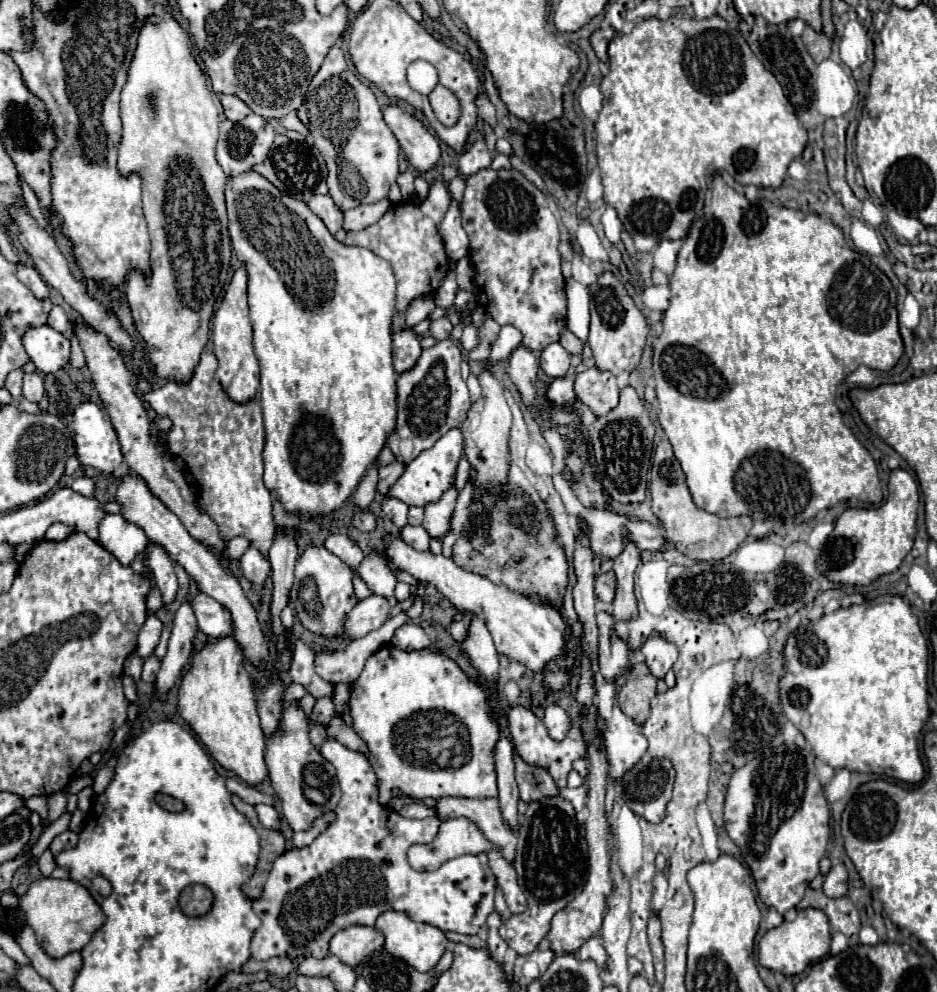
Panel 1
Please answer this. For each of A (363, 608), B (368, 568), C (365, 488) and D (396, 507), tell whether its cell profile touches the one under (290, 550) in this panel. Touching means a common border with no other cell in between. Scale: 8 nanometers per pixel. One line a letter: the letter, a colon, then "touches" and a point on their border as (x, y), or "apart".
A: apart
B: apart
C: apart
D: apart

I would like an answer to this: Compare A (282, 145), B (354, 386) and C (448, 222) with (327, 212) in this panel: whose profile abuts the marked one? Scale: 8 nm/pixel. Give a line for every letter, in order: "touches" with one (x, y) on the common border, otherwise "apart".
A: touches (317, 193)
B: touches (320, 219)
C: apart

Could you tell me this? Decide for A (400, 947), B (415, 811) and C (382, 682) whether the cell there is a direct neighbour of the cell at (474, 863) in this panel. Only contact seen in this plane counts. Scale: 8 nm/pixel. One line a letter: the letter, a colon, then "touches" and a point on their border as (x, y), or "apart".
A: touches (410, 919)
B: touches (414, 818)
C: touches (377, 784)

